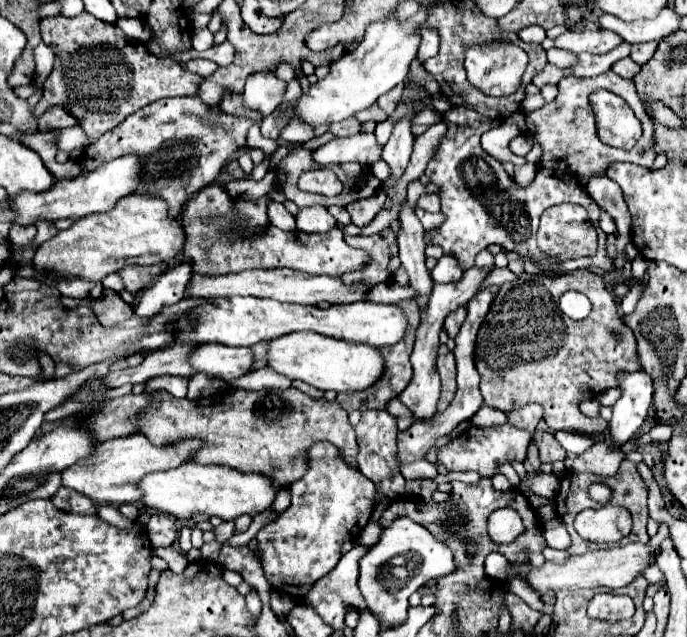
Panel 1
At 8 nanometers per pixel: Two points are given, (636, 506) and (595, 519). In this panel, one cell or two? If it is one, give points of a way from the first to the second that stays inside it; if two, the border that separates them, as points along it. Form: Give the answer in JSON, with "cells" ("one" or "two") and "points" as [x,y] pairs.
{"cells":"two","points":[[609,504],[626,508],[633,520],[631,534],[620,540],[618,544]]}

